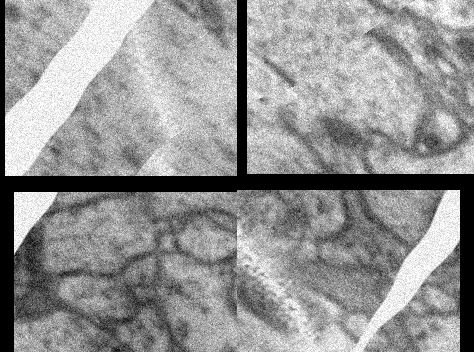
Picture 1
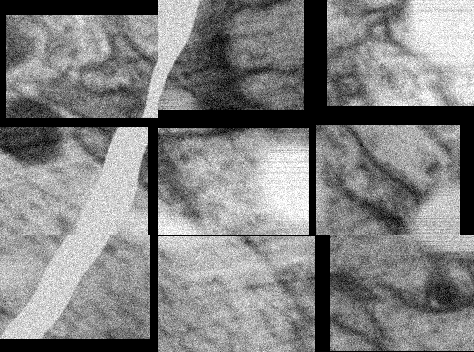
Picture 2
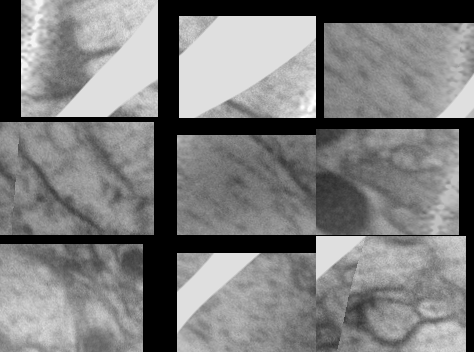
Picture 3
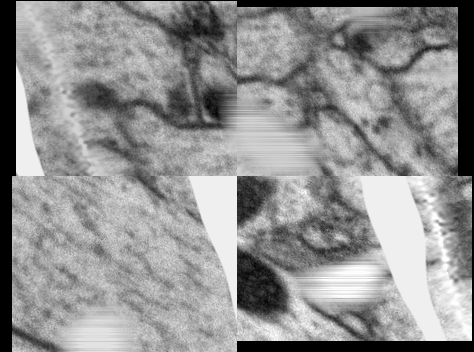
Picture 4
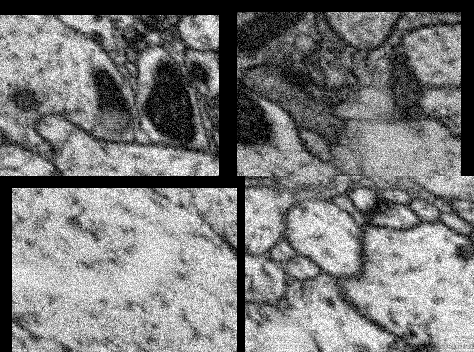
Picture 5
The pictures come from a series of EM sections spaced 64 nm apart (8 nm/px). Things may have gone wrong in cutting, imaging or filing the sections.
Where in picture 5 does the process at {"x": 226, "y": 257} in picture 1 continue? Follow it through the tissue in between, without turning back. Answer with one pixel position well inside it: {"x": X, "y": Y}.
{"x": 387, "y": 215}

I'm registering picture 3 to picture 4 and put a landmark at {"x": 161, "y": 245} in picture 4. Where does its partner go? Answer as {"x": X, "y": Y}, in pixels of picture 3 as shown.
{"x": 202, "y": 157}

